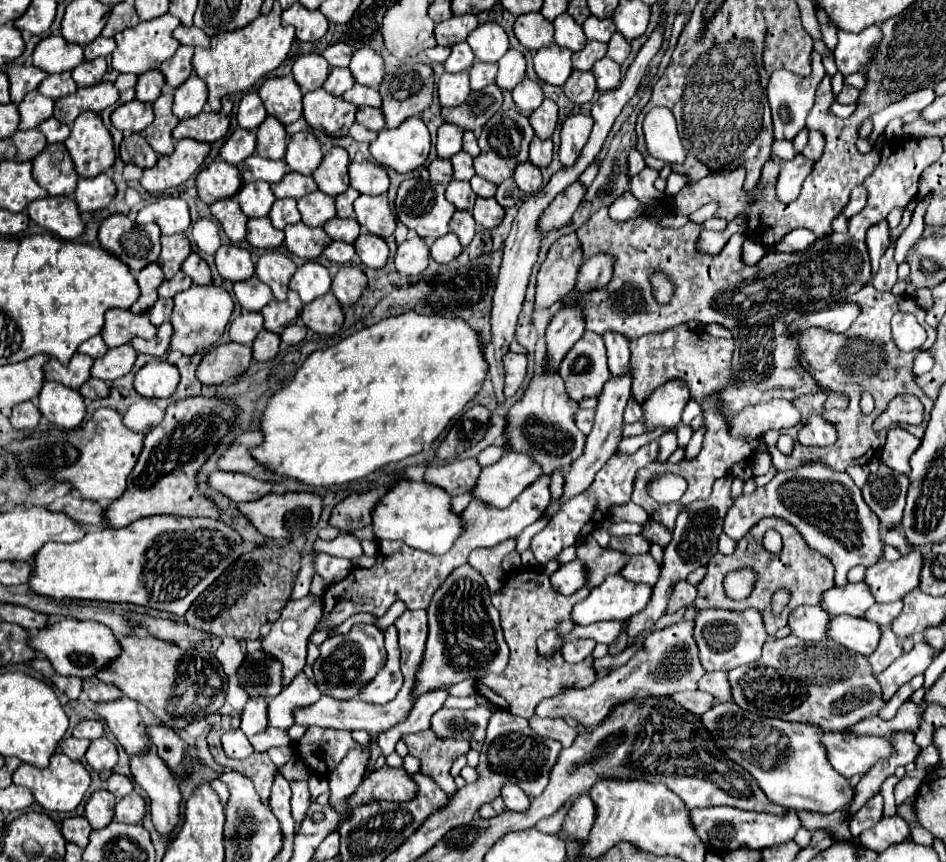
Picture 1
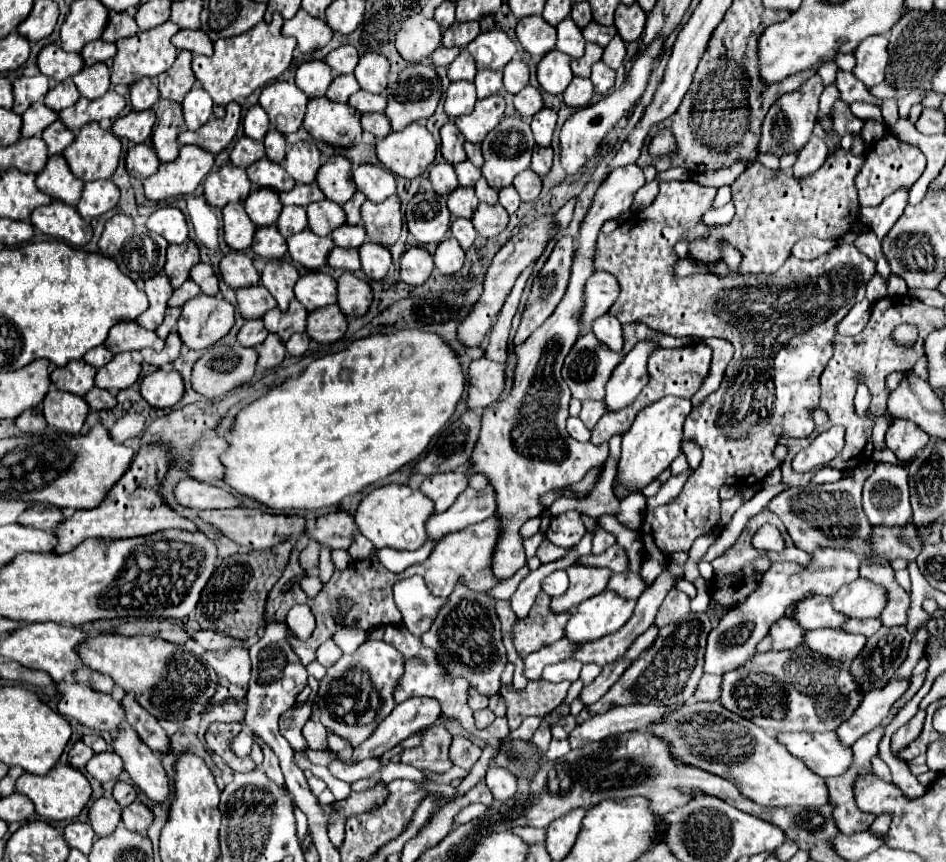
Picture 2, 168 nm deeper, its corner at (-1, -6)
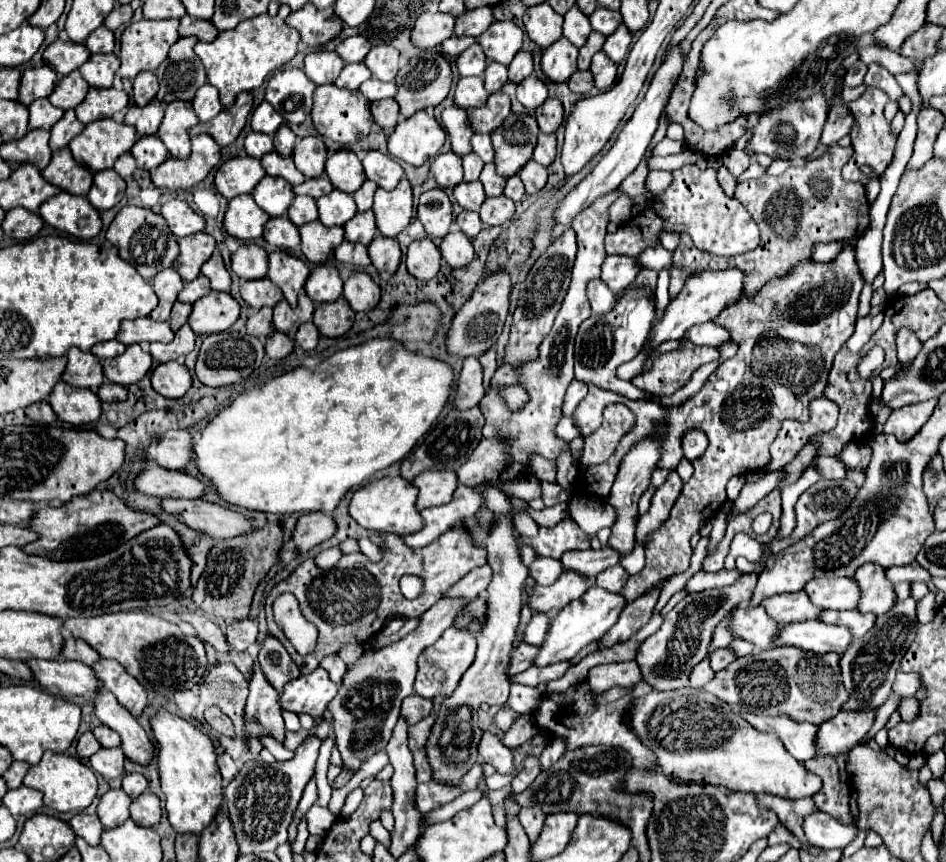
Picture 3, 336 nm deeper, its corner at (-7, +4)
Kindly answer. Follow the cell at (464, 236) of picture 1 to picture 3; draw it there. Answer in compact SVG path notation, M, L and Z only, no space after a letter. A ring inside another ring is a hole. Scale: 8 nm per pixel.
M462 211L458 217L456 217L456 223L460 225L460 229L462 229L462 233L466 235L466 237L476 237L478 233L480 233L480 229L482 229L482 221L480 221L480 217L478 217L478 213L474 213L474 211Z

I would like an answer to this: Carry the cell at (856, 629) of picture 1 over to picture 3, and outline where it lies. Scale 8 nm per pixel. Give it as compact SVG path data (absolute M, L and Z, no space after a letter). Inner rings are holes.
M820 619L816 621L802 621L802 623L788 623L780 637L772 643L772 647L780 645L796 645L806 651L814 653L844 653L852 643L852 633L848 627L842 625L828 625Z

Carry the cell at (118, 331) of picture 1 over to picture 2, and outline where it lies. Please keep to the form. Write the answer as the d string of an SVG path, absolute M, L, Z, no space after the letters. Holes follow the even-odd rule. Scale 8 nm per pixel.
M122 321L110 329L110 335L104 345L116 355L122 351L134 351L134 349L140 351L146 347L154 351L162 351L164 341L154 331L140 327L136 321Z

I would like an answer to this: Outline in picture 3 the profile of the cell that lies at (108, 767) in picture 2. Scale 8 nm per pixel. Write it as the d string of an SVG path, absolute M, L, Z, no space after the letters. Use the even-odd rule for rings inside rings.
M112 747L112 749L100 749L90 757L90 767L104 775L106 779L112 777L122 777L124 775L124 751L122 747Z

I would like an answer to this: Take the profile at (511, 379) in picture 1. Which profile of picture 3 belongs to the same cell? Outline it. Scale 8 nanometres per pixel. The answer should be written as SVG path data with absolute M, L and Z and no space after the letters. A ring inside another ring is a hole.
M476 357L464 359L460 381L458 381L458 393L456 393L456 409L470 409L480 403L484 397L484 381L482 381L482 365Z

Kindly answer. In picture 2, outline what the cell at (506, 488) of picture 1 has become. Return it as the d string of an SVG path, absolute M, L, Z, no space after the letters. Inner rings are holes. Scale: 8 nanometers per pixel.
M488 485L482 491L466 489L458 499L452 503L452 507L440 515L432 515L426 521L426 533L430 541L440 541L446 537L446 533L454 533L460 529L466 529L468 525L480 523L488 517L492 517L496 511L496 499L494 489Z

